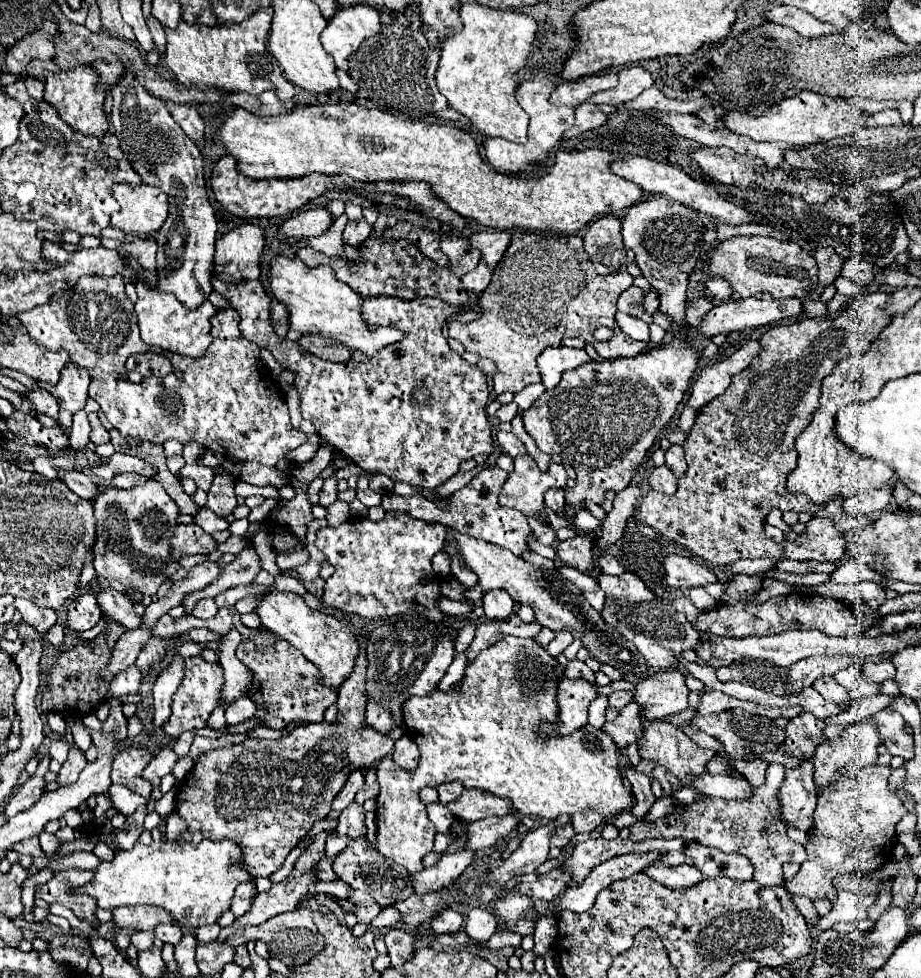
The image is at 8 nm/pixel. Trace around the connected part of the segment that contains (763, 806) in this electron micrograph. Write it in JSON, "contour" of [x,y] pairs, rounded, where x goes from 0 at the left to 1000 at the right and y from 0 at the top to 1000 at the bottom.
{"contour":[[[837,781],[831,791],[831,802],[824,806],[818,806],[811,818],[785,818],[785,816],[763,814],[752,822],[746,822],[742,830],[724,832],[705,845],[689,840],[685,845],[685,857],[687,859],[707,859],[707,857],[729,859],[731,855],[739,855],[744,859],[755,859],[763,865],[787,869],[792,873],[805,873],[813,877],[815,883],[820,885],[820,900],[826,902],[826,906],[833,906],[833,908],[846,906],[852,902],[850,890],[848,890],[852,881],[870,883],[876,879],[872,863],[857,859],[852,843],[844,836],[844,828],[846,828],[844,808],[848,806],[850,793],[852,793],[852,783]]]}

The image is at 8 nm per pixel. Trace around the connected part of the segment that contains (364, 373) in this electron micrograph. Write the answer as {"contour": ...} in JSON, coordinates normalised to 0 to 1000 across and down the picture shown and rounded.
{"contour":[[[229,284],[229,292],[231,292],[238,301],[242,301],[244,305],[249,305],[249,309],[253,311],[253,315],[260,319],[260,323],[262,323],[262,329],[260,329],[262,342],[266,342],[266,346],[273,348],[273,350],[277,350],[279,354],[292,356],[292,358],[296,360],[299,368],[301,368],[309,378],[320,378],[320,380],[322,380],[320,395],[322,395],[322,399],[325,399],[325,403],[327,403],[327,423],[329,423],[329,427],[336,429],[336,431],[344,438],[344,444],[346,444],[351,450],[355,450],[357,454],[362,454],[370,464],[375,464],[375,468],[379,468],[379,470],[385,472],[388,476],[392,476],[392,479],[396,479],[396,481],[403,481],[403,483],[414,483],[414,485],[422,487],[427,493],[442,493],[442,495],[455,497],[455,499],[459,499],[459,507],[464,507],[466,511],[470,511],[470,513],[477,515],[481,509],[472,507],[472,505],[468,503],[468,499],[477,497],[479,493],[483,493],[485,489],[490,489],[492,485],[496,485],[496,483],[498,483],[498,474],[501,474],[503,470],[514,468],[514,466],[518,466],[518,464],[533,464],[533,462],[537,460],[537,454],[535,454],[535,448],[533,448],[533,434],[531,434],[529,423],[527,423],[527,415],[531,413],[531,401],[529,401],[527,382],[524,382],[518,374],[505,370],[503,364],[498,364],[494,358],[490,358],[488,352],[485,352],[485,346],[479,342],[479,335],[481,335],[481,329],[485,327],[485,323],[494,323],[494,321],[498,321],[498,319],[509,319],[511,315],[509,315],[507,311],[505,311],[505,313],[488,313],[488,309],[479,309],[477,305],[451,305],[451,307],[433,307],[433,305],[418,305],[418,303],[414,303],[414,305],[398,305],[398,307],[394,309],[394,325],[396,325],[396,328],[406,333],[427,332],[442,339],[440,348],[414,356],[414,358],[412,358],[409,362],[405,362],[398,370],[385,370],[385,368],[379,368],[379,370],[357,370],[357,368],[344,366],[342,362],[336,362],[336,360],[327,358],[327,354],[325,354],[322,350],[316,350],[314,346],[301,346],[301,342],[296,342],[296,331],[292,329],[294,305],[292,305],[292,301],[290,301],[290,297],[288,297],[288,292],[286,292],[283,286],[268,288],[268,297],[264,297],[264,305],[262,305],[260,299],[255,297],[255,292],[249,292],[249,290],[240,288],[238,284]]]}

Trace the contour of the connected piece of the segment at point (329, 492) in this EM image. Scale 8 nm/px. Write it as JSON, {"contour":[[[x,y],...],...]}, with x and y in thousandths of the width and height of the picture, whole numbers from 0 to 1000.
{"contour":[[[359,487],[353,491],[351,501],[346,503],[346,517],[359,517],[366,511],[366,489]]]}

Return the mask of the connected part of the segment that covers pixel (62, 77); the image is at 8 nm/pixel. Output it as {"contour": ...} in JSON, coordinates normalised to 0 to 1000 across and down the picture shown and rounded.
{"contour":[[[81,67],[75,72],[64,72],[64,74],[51,74],[49,82],[49,104],[60,108],[66,117],[66,121],[88,137],[97,139],[112,139],[112,135],[118,131],[116,119],[112,115],[112,102],[114,102],[114,92],[105,88],[105,74],[101,67]]]}

